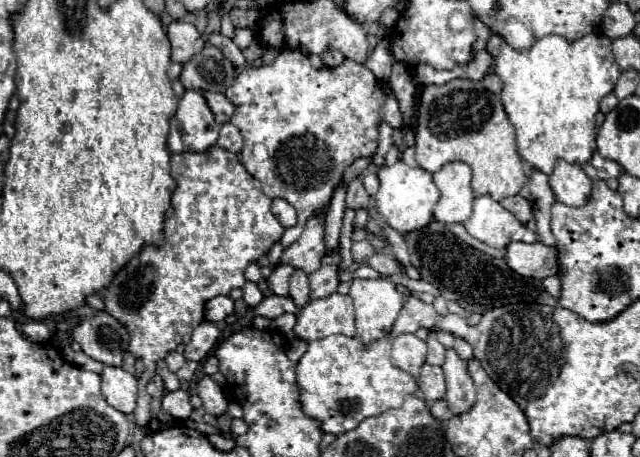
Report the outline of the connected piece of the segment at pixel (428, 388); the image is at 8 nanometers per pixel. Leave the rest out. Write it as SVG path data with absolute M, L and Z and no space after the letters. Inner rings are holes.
M425 364L419 374L419 390L427 402L441 400L445 396L445 376L441 366Z

